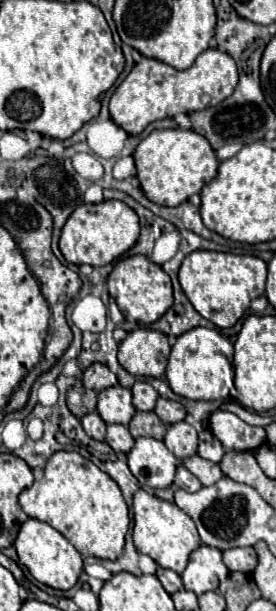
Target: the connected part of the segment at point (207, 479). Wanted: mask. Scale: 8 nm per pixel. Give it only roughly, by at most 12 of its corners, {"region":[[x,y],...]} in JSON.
{"region":[[200,455],[184,459],[182,465],[212,485],[224,477],[218,463]]}

